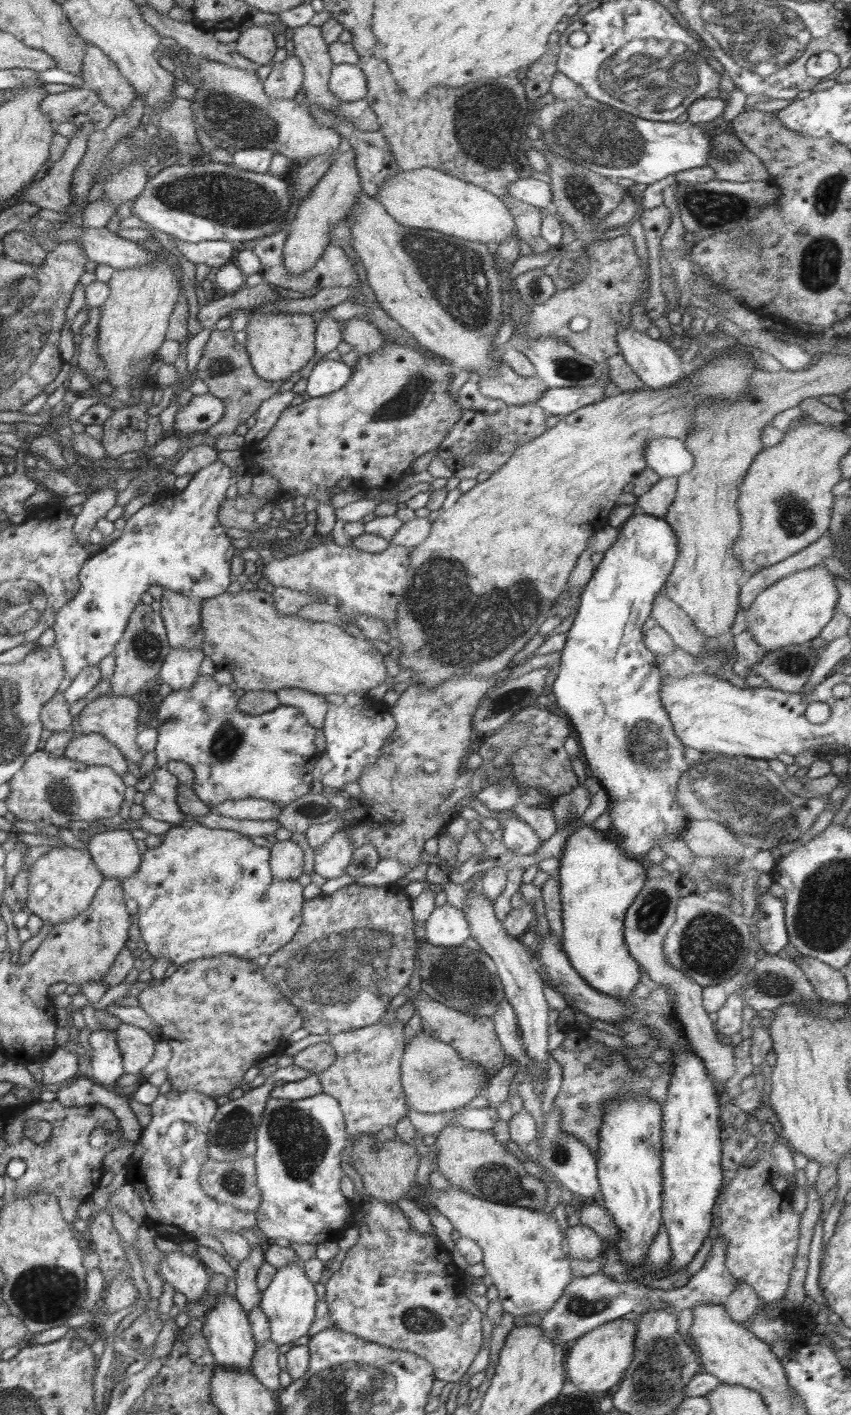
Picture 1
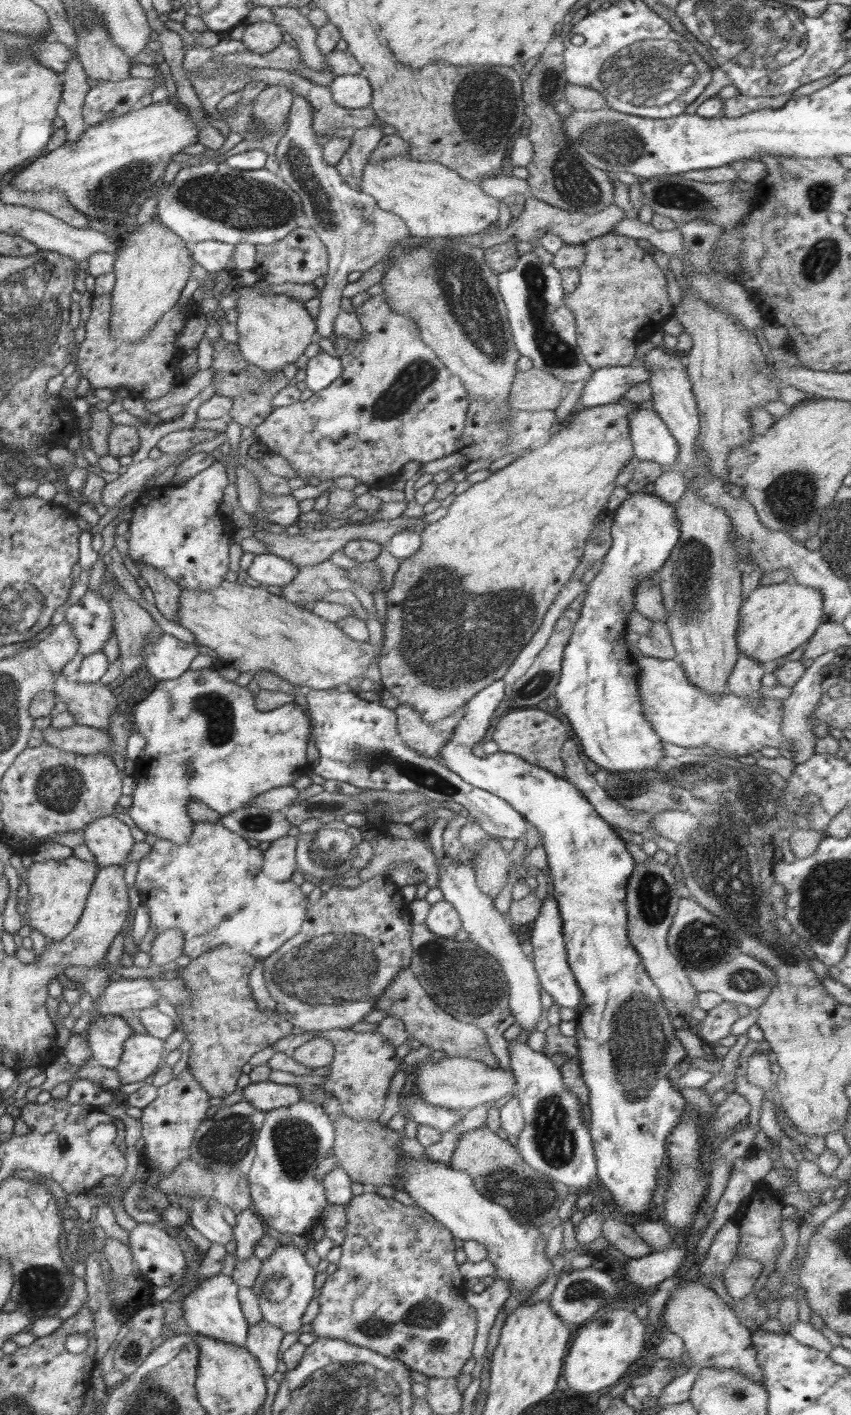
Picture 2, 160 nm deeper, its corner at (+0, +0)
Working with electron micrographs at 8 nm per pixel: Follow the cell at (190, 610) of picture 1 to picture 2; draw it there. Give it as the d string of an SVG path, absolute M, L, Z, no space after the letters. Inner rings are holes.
M142 563L138 565L138 570L141 577L146 580L148 586L152 589L156 600L155 606L162 618L180 625L178 607L180 607L181 586L168 578L168 575L154 569L153 566Z

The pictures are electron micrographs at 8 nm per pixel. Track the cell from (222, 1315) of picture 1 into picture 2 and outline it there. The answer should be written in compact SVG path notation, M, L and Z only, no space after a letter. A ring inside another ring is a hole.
M221 1272L210 1278L205 1278L196 1285L196 1288L183 1298L183 1318L190 1326L192 1333L198 1333L205 1337L230 1343L239 1347L245 1347L249 1324L243 1315L240 1301L237 1297L239 1286L231 1276Z

